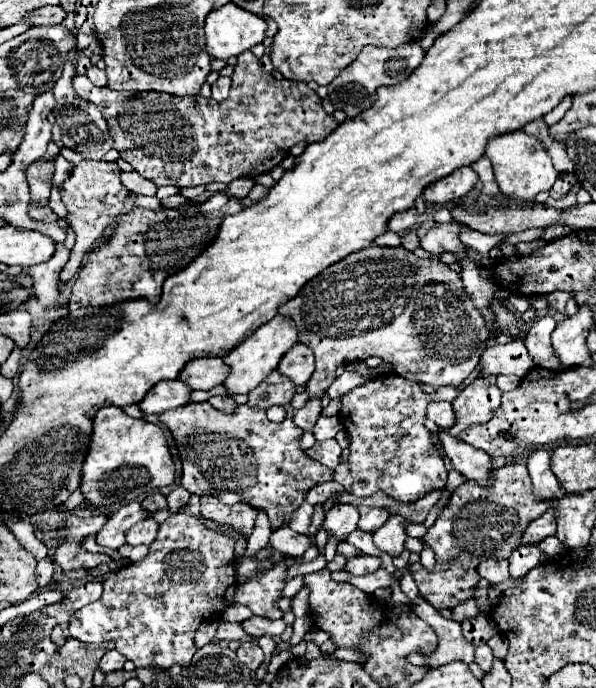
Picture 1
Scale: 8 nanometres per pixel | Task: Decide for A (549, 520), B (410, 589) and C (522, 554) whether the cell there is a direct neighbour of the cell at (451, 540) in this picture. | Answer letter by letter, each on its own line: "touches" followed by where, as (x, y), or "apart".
A: touches (531, 522)
B: touches (415, 584)
C: touches (513, 550)

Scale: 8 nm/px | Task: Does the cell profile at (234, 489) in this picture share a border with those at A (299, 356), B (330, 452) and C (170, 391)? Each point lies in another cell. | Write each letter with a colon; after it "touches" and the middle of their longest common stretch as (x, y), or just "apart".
A: touches (287, 377)
B: touches (316, 461)
C: touches (175, 408)

